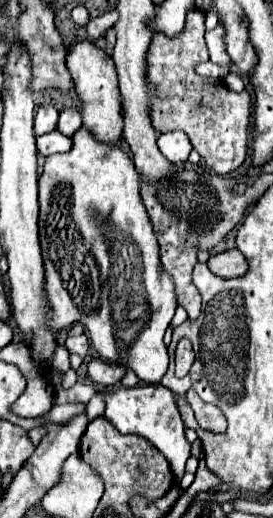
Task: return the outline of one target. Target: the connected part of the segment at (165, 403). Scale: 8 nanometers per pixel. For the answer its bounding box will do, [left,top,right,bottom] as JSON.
[106,384,190,486]

